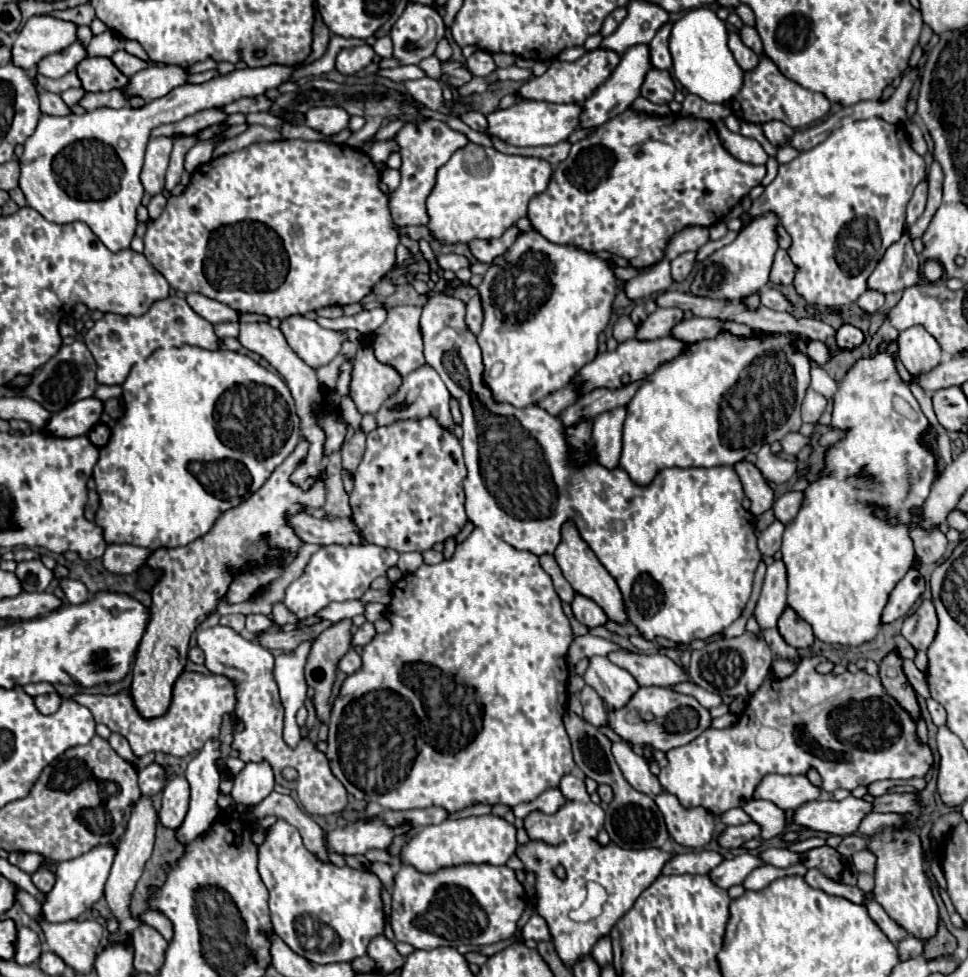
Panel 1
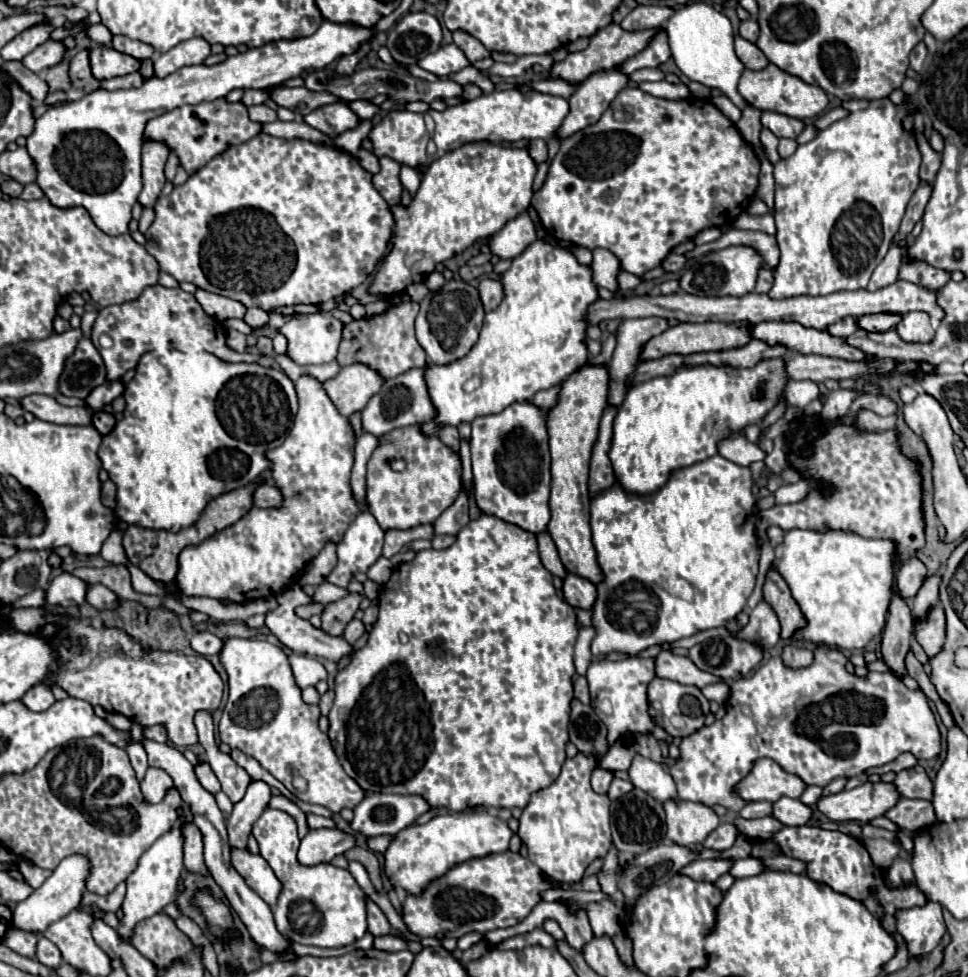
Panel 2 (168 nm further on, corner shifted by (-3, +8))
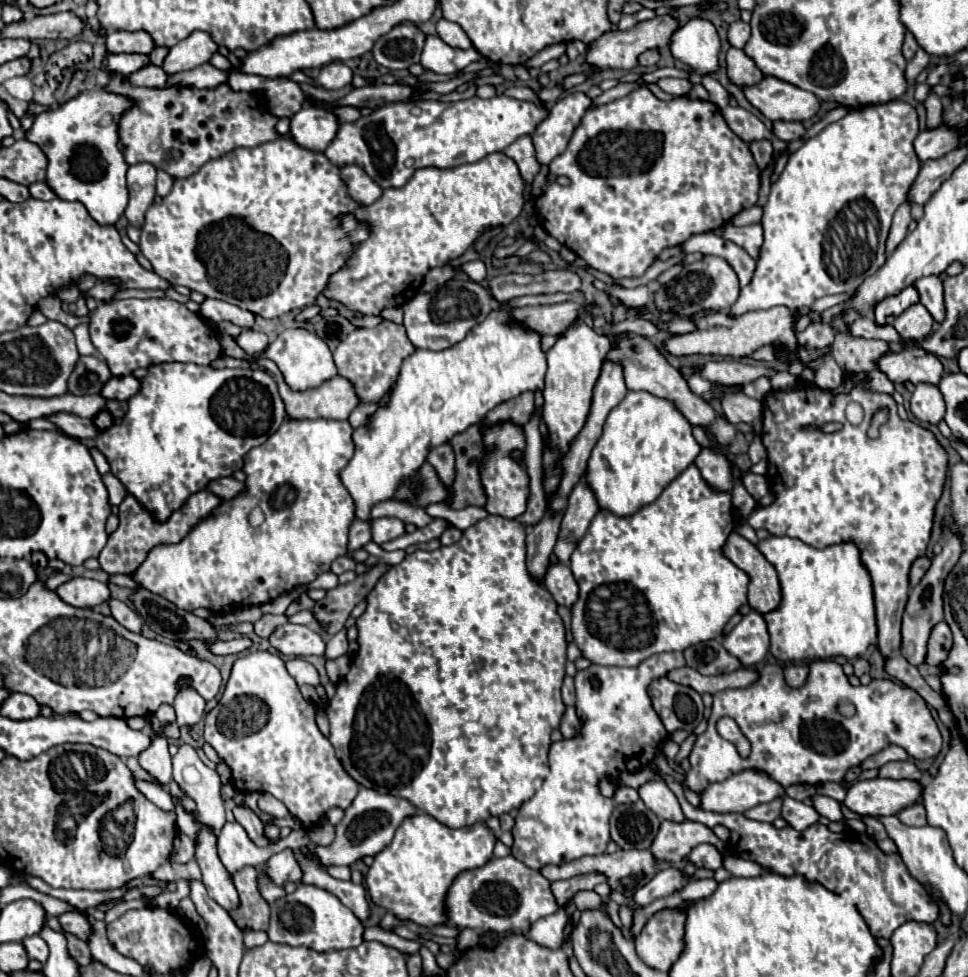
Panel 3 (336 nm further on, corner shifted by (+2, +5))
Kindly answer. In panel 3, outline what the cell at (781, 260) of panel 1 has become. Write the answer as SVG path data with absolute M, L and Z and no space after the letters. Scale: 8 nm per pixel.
M726 223L722 229L722 237L726 241L736 243L738 247L742 247L752 259L758 261L760 257L760 249L764 243L764 235L762 235L762 225L746 225L746 227L738 227L732 223Z

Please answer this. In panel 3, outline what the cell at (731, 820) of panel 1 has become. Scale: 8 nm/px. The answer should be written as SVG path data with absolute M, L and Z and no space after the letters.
M774 799L770 803L762 803L762 805L756 805L756 807L748 809L744 815L748 819L754 819L754 821L772 823L776 817L780 817L780 803L782 803L782 799Z

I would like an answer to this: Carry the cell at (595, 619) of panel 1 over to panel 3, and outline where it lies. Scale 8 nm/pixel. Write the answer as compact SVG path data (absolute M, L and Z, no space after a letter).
M556 563L548 567L548 573L544 577L546 589L552 593L552 597L556 599L558 605L566 605L572 607L578 599L578 583L570 571L568 565Z

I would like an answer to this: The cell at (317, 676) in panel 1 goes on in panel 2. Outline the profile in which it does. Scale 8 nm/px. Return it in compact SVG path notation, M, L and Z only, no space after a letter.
M349 592L345 598L327 604L325 610L323 610L323 614L321 614L321 620L323 620L321 630L327 632L327 634L331 634L331 636L341 636L343 628L353 620L353 616L355 616L361 600L363 600L361 594Z

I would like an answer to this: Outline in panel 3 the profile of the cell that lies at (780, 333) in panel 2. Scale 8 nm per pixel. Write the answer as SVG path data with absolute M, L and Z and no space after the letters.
M908 347L900 353L884 355L876 361L878 369L892 383L930 383L936 385L942 377L942 363L934 355L920 351L920 347Z

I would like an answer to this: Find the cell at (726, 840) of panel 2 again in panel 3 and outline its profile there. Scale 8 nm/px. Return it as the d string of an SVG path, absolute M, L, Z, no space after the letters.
M702 843L702 845L694 847L690 851L688 859L692 863L696 863L698 867L706 867L706 869L718 869L718 867L722 867L722 855L720 855L720 851L714 845L710 845L710 843Z

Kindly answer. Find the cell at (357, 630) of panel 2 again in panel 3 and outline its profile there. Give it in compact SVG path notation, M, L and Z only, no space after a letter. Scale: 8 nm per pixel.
M346 629L338 631L330 641L328 641L328 647L326 647L326 659L336 659L336 657L342 657L348 653L348 639L346 639Z

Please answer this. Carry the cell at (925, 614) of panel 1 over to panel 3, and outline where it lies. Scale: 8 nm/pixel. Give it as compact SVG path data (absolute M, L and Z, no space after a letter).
M940 621L940 623L936 623L936 627L934 627L932 633L930 633L926 663L930 663L930 665L942 665L944 659L948 657L950 647L952 647L950 629L948 629L946 621Z

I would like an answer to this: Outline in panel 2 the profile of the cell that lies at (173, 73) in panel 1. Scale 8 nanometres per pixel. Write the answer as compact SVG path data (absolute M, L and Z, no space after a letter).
M191 38L185 40L177 46L173 46L169 52L165 54L157 54L153 56L153 64L155 64L155 74L159 78L165 78L169 74L173 74L175 70L183 68L183 66L191 66L191 64L203 64L203 60L211 54L209 42L201 40L201 38Z

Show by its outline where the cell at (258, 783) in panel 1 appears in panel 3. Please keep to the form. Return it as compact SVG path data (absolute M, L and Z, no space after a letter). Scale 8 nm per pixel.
M226 823L218 835L220 859L228 873L234 875L246 865L264 865L276 847L256 847L256 843L248 837L246 829L240 823Z

